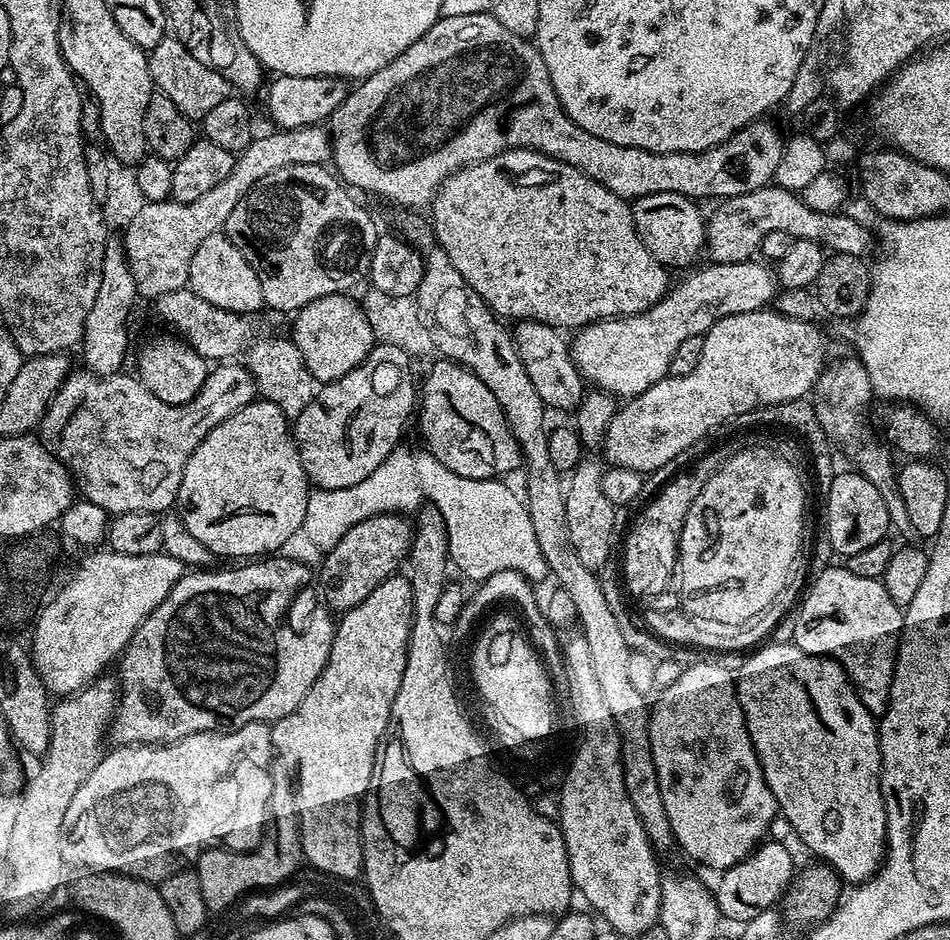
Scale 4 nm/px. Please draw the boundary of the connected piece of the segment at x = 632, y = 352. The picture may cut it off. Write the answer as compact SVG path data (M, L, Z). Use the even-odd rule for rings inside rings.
M751 259L743 260L742 262L734 262L733 264L709 263L707 265L708 268L697 267L695 269L697 272L694 273L689 280L684 280L677 286L677 288L675 285L671 290L665 292L664 297L662 297L654 307L646 309L645 312L639 312L637 316L618 316L607 320L596 320L593 324L585 324L583 328L579 329L579 331L575 333L576 341L574 341L573 344L570 344L570 355L572 361L576 363L576 367L579 368L580 375L584 377L585 381L592 383L593 380L593 382L596 383L593 385L595 385L597 389L603 390L616 398L631 398L638 394L642 394L646 390L650 390L650 386L654 386L664 376L669 375L669 368L671 366L671 360L674 358L675 351L678 350L678 346L682 345L682 342L684 342L686 338L690 338L691 335L704 335L704 333L708 331L708 327L710 327L715 320L719 320L722 316L758 312L767 309L769 305L771 305L768 303L775 298L776 290L778 291L777 273L773 271L771 267L768 269L767 267L769 267L769 265L767 263L756 263L757 261L755 259Z

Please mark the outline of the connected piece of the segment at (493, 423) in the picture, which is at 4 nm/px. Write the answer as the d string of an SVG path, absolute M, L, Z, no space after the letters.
M443 358L437 359L437 364L428 372L428 377L424 380L424 392L418 396L418 432L421 437L430 434L430 414L434 416L434 422L440 422L440 414L444 414L441 401L447 400L447 393L452 395L452 401L456 408L464 410L470 416L471 421L483 425L494 444L496 464L503 465L508 473L519 469L522 464L522 453L518 442L508 431L508 423L504 417L504 411L498 406L494 394L490 394L490 386L482 382L466 368L461 368L459 364L452 360Z

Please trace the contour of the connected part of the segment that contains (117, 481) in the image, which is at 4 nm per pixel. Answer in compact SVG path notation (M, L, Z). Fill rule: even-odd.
M240 362L217 363L209 371L202 390L198 390L196 397L185 404L167 404L162 402L162 398L154 398L154 394L150 394L150 390L146 390L146 386L135 375L113 374L103 377L88 370L73 371L40 421L39 435L52 455L68 469L79 495L94 502L94 506L102 506L102 510L109 514L167 513L175 505L186 462L190 462L190 454L198 450L198 442L202 442L202 438L206 438L206 434L210 434L218 422L230 418L230 414L257 399L256 379L243 363L236 363Z

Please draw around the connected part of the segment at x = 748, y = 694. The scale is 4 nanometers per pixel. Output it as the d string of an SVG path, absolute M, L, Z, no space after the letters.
M794 642L788 644L768 644L757 647L744 660L740 672L735 677L736 696L740 699L740 709L744 712L746 730L750 734L750 742L760 759L762 774L770 786L776 799L776 806L781 817L788 819L788 824L800 835L800 840L816 856L821 856L823 863L831 868L841 881L855 886L864 883L876 874L880 865L884 863L884 853L888 847L886 839L886 806L882 798L880 785L880 733L878 720L866 710L866 706L856 693L856 685L848 679L847 672L837 660L826 656L815 656L802 650Z

